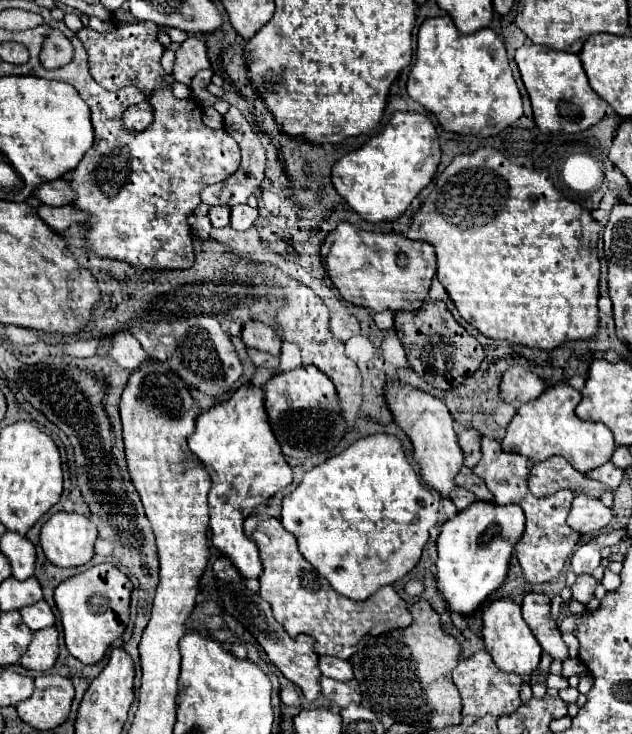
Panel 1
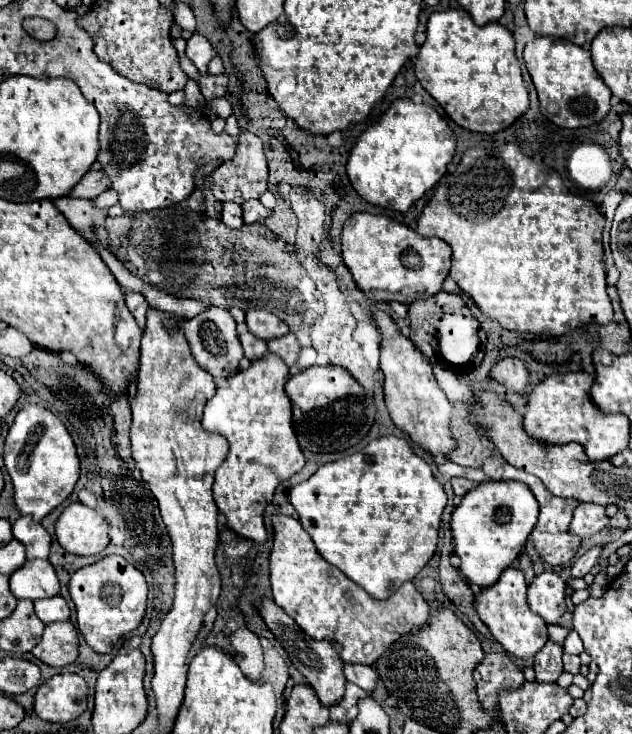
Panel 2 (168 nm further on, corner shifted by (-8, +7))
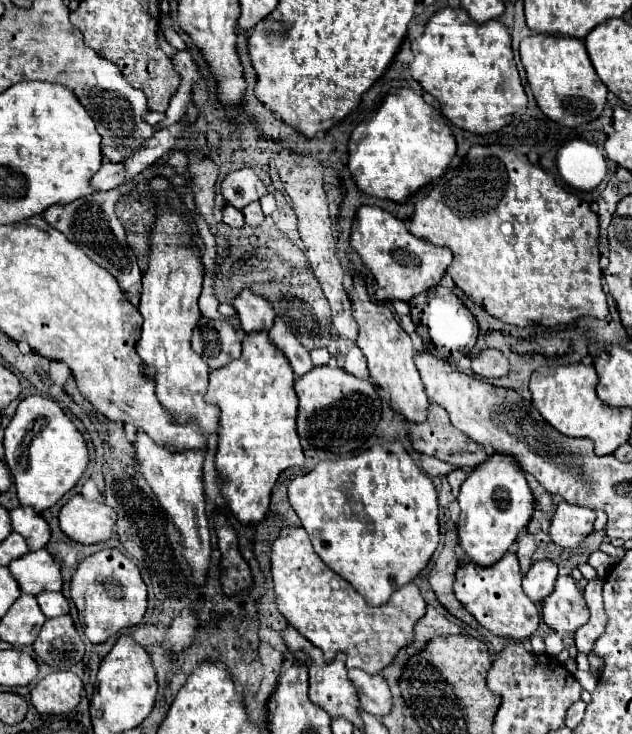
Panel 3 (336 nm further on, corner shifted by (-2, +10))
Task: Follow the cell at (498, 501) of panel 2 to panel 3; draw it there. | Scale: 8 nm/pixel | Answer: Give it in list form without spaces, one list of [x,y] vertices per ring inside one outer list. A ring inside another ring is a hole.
[[[492,454],[484,464],[478,464],[460,488],[460,520],[458,536],[464,552],[480,566],[498,562],[516,540],[518,532],[534,514],[534,496],[522,474],[524,470],[512,456]]]

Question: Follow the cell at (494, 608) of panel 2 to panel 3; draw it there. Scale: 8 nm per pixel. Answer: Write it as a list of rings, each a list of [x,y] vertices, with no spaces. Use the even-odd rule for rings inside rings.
[[[506,552],[498,562],[494,562],[488,568],[482,568],[464,556],[464,566],[456,570],[454,594],[466,606],[466,610],[478,620],[478,624],[490,630],[492,634],[526,640],[538,628],[540,612],[522,590],[522,574],[514,552]]]

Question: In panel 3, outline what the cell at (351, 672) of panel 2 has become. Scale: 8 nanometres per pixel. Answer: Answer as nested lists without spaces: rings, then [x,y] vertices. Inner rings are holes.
[[[348,670],[350,680],[358,688],[364,710],[376,718],[384,718],[392,710],[392,694],[382,676],[370,676],[362,670]]]

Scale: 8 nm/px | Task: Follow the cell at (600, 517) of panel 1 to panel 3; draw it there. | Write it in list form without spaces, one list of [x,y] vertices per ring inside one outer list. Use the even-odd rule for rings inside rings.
[[[560,502],[550,524],[550,540],[562,548],[576,548],[590,532],[596,512],[582,506]]]

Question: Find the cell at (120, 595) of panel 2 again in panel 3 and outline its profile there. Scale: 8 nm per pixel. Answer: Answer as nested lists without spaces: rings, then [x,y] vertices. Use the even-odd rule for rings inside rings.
[[[106,548],[84,558],[70,582],[70,596],[84,616],[84,634],[90,642],[106,642],[122,628],[136,626],[146,612],[146,584],[142,582],[138,566],[120,550]]]

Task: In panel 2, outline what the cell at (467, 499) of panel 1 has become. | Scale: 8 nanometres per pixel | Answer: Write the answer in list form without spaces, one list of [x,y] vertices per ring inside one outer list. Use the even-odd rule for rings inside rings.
[[[452,479],[450,483],[452,483],[452,489],[454,489],[454,493],[456,493],[458,497],[466,495],[470,489],[474,489],[474,487],[476,487],[476,483],[474,483],[474,481],[470,481],[470,479]]]

